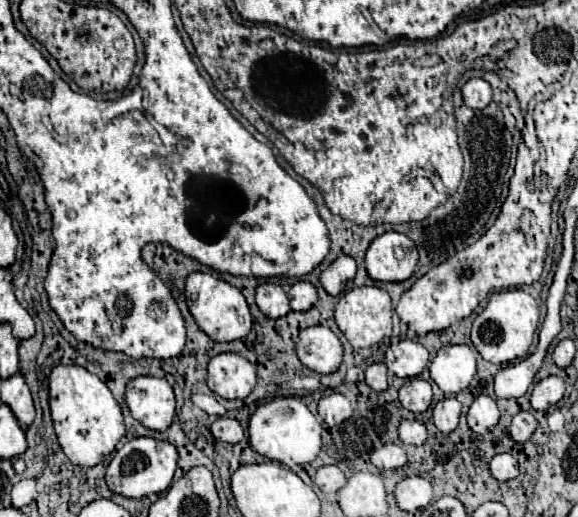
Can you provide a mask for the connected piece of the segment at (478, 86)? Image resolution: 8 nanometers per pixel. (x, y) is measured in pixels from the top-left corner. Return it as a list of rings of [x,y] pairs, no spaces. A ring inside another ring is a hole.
[[[483,78],[467,80],[465,86],[461,88],[461,92],[463,92],[463,102],[471,110],[483,110],[491,102],[491,98],[493,98],[491,86]]]

